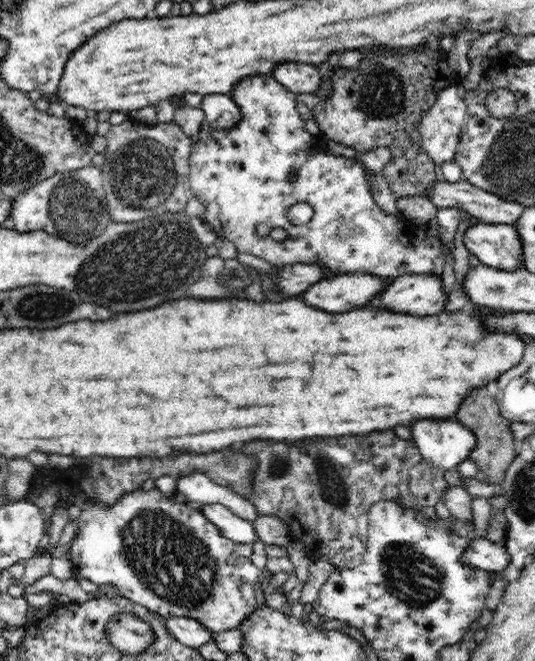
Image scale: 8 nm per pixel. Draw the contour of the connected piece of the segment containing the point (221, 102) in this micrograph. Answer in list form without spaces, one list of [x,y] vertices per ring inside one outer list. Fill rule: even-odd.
[[[203,95],[199,107],[204,111],[205,121],[218,131],[233,130],[242,120],[242,111],[230,95]]]

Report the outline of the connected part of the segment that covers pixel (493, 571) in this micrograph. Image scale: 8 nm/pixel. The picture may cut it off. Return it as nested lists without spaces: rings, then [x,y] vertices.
[[[487,538],[471,539],[462,560],[471,567],[488,572],[493,578],[501,578],[511,564],[510,554],[502,543],[494,543]]]

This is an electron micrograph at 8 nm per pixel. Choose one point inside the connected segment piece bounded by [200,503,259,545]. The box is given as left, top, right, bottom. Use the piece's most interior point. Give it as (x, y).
(240, 531)

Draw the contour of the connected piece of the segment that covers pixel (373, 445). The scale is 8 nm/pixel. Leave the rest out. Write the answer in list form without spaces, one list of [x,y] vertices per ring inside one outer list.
[[[373,432],[370,435],[338,436],[338,438],[322,438],[320,436],[289,441],[288,443],[258,439],[248,441],[248,444],[244,448],[237,449],[244,449],[244,452],[258,457],[257,478],[254,480],[254,495],[248,502],[257,507],[260,516],[274,516],[287,524],[291,539],[300,541],[306,550],[306,555],[310,559],[310,562],[322,556],[328,556],[329,562],[334,565],[334,568],[351,569],[364,562],[368,545],[369,512],[373,509],[374,504],[381,503],[382,501],[393,501],[400,497],[406,507],[421,510],[424,506],[434,507],[438,502],[443,502],[444,494],[449,488],[445,480],[445,469],[435,467],[432,463],[429,463],[422,456],[420,449],[416,447],[412,439],[404,440],[394,432]]]

